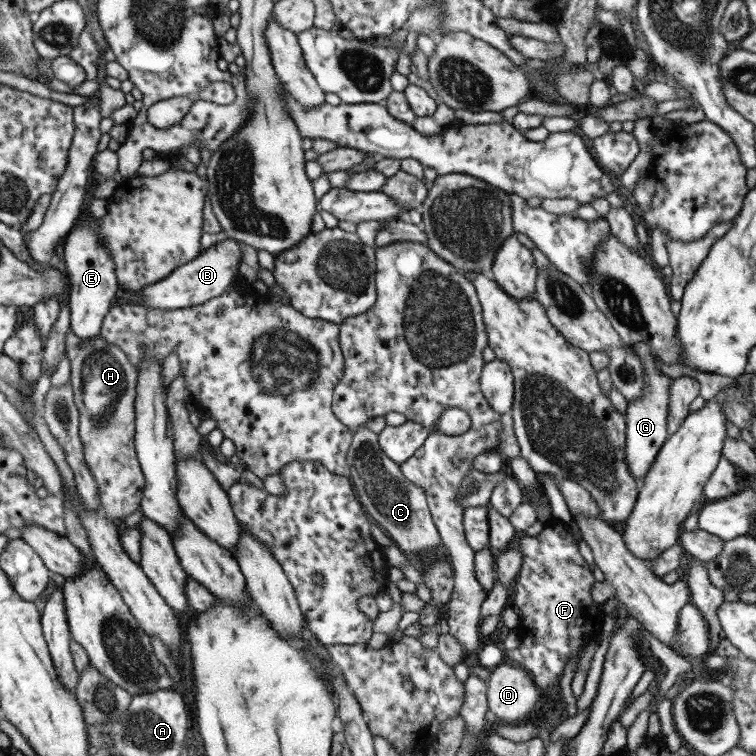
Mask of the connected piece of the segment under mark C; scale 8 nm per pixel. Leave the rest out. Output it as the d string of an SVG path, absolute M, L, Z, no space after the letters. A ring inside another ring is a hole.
M361 427L355 428L345 463L349 468L349 476L353 484L354 495L362 504L362 508L371 523L379 527L397 548L407 552L409 556L425 558L427 552L441 546L441 539L433 525L426 505L422 488L413 484L401 475L399 466L382 455L377 435Z

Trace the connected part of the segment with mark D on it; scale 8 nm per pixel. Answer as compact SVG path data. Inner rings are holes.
M503 660L502 664L490 669L491 675L486 681L486 705L493 712L498 722L505 724L517 724L529 718L531 708L535 706L540 692L537 692L536 684L530 677L530 674L514 665L509 660Z

